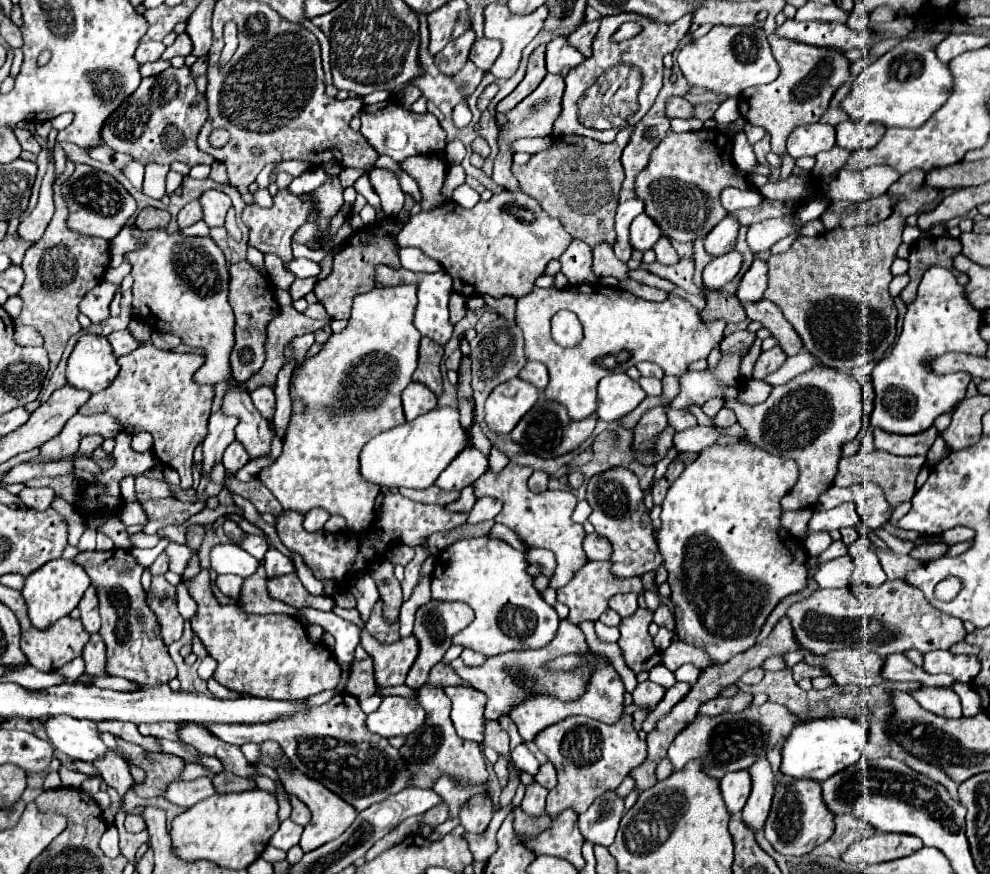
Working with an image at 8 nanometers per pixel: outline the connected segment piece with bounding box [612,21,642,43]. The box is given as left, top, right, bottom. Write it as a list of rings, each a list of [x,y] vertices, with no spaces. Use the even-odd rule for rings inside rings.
[[[628,21],[628,23],[624,23],[614,35],[612,35],[612,41],[616,41],[616,43],[620,43],[620,41],[626,41],[626,39],[632,39],[634,35],[638,35],[642,31],[642,27],[638,25],[638,23],[634,23],[634,21]]]

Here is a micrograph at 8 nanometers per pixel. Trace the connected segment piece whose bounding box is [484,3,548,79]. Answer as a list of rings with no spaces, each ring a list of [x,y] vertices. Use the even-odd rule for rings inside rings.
[[[492,3],[492,5],[486,7],[486,11],[484,11],[484,19],[486,19],[484,35],[490,37],[490,39],[498,39],[502,43],[502,53],[496,59],[496,63],[492,65],[492,69],[490,69],[494,77],[506,79],[506,77],[512,77],[516,73],[518,63],[520,63],[520,57],[522,57],[522,49],[540,33],[546,15],[548,15],[546,5],[538,7],[530,15],[514,15],[514,13],[510,13],[510,9],[506,5],[498,5],[498,3]]]

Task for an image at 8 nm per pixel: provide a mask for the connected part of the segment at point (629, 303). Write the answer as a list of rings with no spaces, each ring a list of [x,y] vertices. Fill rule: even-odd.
[[[582,283],[566,289],[538,289],[518,299],[516,323],[522,327],[526,359],[540,361],[548,367],[550,383],[544,389],[548,401],[562,403],[574,421],[582,421],[596,411],[596,385],[610,373],[624,373],[640,361],[660,365],[664,375],[682,377],[688,365],[706,359],[724,339],[724,323],[714,321],[710,325],[700,323],[698,311],[684,299],[670,295],[666,301],[646,301],[632,293],[632,299],[624,297],[618,289],[608,289],[602,283]],[[556,311],[574,311],[584,327],[582,345],[564,349],[550,337],[550,319]]]

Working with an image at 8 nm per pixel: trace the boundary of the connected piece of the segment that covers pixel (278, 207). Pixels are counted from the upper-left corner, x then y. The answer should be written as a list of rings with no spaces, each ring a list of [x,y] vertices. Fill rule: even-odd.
[[[278,189],[278,193],[274,195],[274,207],[262,209],[258,205],[246,205],[242,211],[242,221],[246,223],[246,227],[250,229],[250,237],[248,243],[256,249],[260,249],[262,253],[274,253],[278,255],[284,263],[292,261],[292,247],[290,247],[290,239],[294,235],[294,231],[306,221],[310,213],[310,203],[300,201],[296,195],[292,195],[288,189]]]

